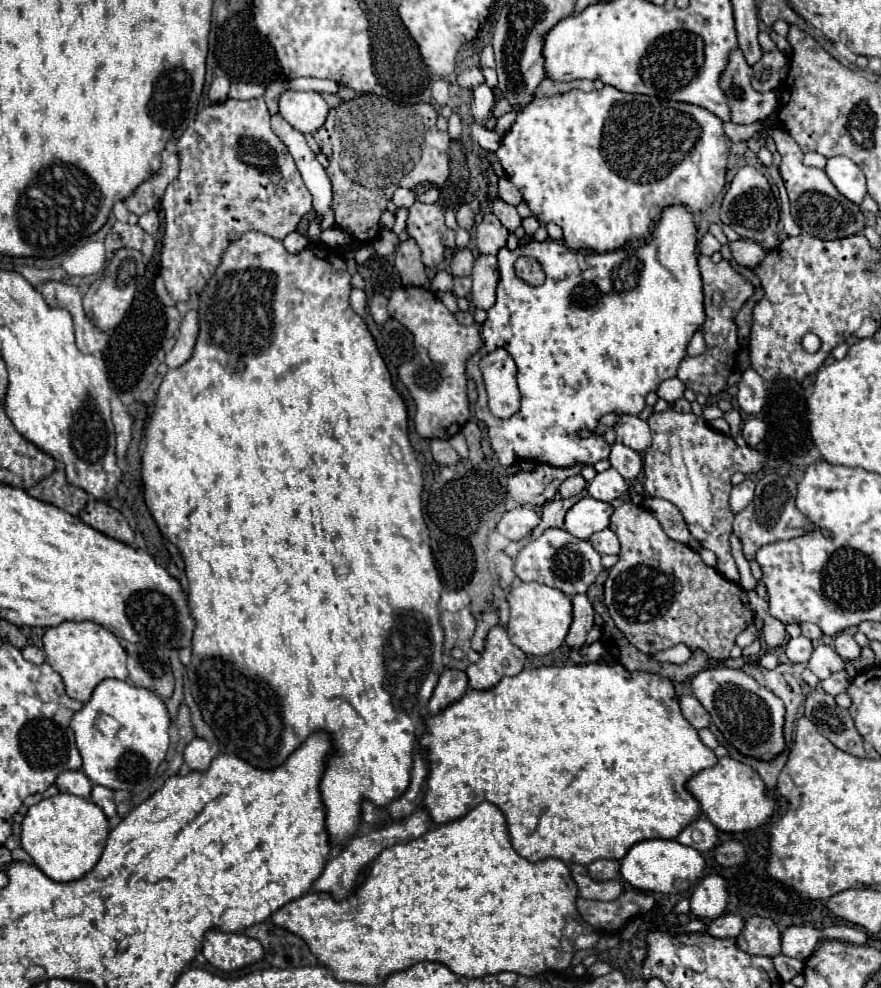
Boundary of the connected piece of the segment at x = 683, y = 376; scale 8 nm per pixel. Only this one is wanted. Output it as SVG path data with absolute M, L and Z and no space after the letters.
M699 255L697 263L699 263L701 277L703 277L705 313L707 313L707 319L705 319L701 331L705 335L709 351L703 355L697 355L697 357L685 357L679 365L677 377L685 383L687 389L691 389L695 393L703 393L707 397L715 397L727 387L727 377L731 373L729 363L735 363L735 353L739 349L735 317L737 317L739 309L743 307L743 303L755 293L755 287L741 273L737 273L731 267L731 263L725 259L721 259L719 263L713 263L709 257Z

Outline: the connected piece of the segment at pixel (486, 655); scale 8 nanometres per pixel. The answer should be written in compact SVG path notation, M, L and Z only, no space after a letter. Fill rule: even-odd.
M501 625L493 627L487 635L487 645L481 653L481 659L467 669L469 689L487 691L495 687L505 675L521 673L525 667L525 659L527 655L509 641L507 631ZM505 659L511 661L511 667L501 665Z

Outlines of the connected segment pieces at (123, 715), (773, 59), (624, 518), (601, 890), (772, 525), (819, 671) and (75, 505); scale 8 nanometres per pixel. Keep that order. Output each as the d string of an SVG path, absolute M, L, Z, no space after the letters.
M105 679L101 681L91 699L77 711L71 719L71 729L75 733L75 743L83 759L83 773L89 777L93 785L109 787L109 789L127 789L127 791L141 791L145 789L155 773L159 763L165 759L169 749L169 713L165 703L149 689L135 687L127 681L119 679Z
M779 49L769 51L763 55L759 63L753 65L753 89L769 91L775 89L789 71L789 59Z
M625 501L621 507L615 509L609 527L619 537L621 551L617 565L609 569L603 603L619 631L623 631L629 639L629 643L633 643L647 655L685 643L689 649L707 651L707 655L713 659L727 659L729 651L735 645L735 637L755 619L749 607L747 593L737 583L727 581L721 573L717 573L715 567L705 565L691 547L669 539L659 521L647 509L633 505L631 501Z
M571 865L573 879L579 887L579 897L585 899L601 899L601 901L613 901L625 891L623 879L611 879L611 881L595 881L587 875L587 869L581 865Z
M767 473L765 477L759 479L755 487L755 499L741 513L737 513L733 521L733 531L743 545L745 559L751 561L761 545L769 545L769 543L777 543L777 541L793 539L793 537L803 537L819 529L795 507L795 495L797 495L797 483L787 475Z
M817 645L807 667L819 677L819 679L827 679L831 673L845 669L845 661L837 655L837 651L829 645Z
M61 463L57 465L57 469L49 477L45 477L41 483L31 487L27 493L35 499L53 503L71 515L79 515L83 511L83 507L87 505L87 499L89 499L89 495L83 489L67 483L65 469Z

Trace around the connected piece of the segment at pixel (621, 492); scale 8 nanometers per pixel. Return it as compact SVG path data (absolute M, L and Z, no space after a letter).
M607 469L603 473L597 473L597 477L587 487L589 495L599 501L613 501L613 499L625 497L627 489L629 489L627 481L615 469Z

